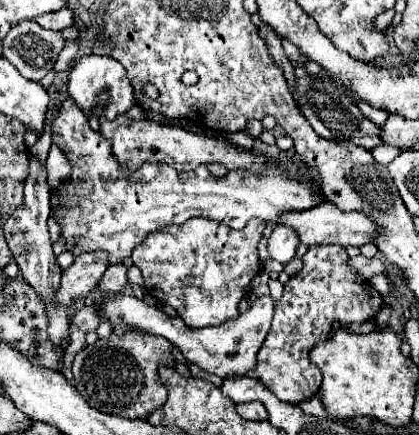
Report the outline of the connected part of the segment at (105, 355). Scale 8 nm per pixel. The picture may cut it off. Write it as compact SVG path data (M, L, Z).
M127 329L123 335L111 333L107 339L97 339L75 355L73 379L75 389L85 397L91 407L119 415L125 419L143 419L155 407L161 407L167 397L167 389L157 375L157 365L175 365L171 355L171 343L163 337L143 333L137 329Z

